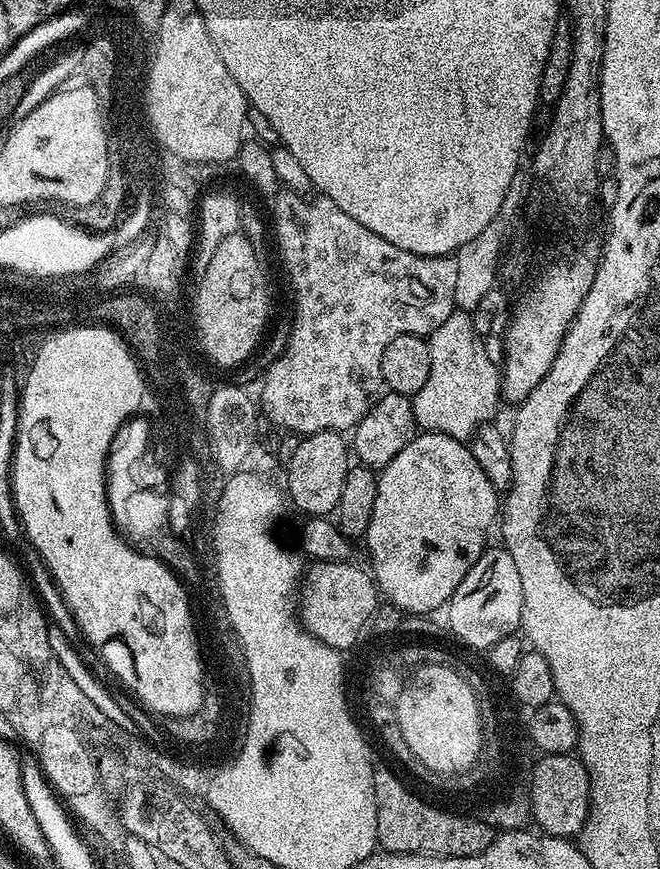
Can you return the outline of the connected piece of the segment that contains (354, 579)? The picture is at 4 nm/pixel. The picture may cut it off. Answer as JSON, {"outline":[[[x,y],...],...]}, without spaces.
{"outline":[[[339,560],[313,563],[302,577],[302,587],[298,592],[298,619],[314,638],[326,646],[337,650],[348,650],[356,630],[365,617],[373,617],[378,601],[378,589],[375,579],[364,572],[356,562]]]}

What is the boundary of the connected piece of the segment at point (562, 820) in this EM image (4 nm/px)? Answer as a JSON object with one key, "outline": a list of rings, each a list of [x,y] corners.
{"outline":[[[544,754],[539,758],[541,760],[530,768],[536,778],[535,807],[531,813],[535,827],[541,833],[551,829],[552,832],[567,833],[571,838],[579,837],[592,807],[586,766],[572,754]]]}

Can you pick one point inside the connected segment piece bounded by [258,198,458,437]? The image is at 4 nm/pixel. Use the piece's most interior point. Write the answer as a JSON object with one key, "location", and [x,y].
{"location":[355,292]}

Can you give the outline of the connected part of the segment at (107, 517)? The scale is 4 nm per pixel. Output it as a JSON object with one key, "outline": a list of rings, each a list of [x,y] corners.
{"outline":[[[69,330],[68,336],[60,336],[60,340],[52,340],[52,345],[43,348],[40,352],[36,370],[29,372],[22,384],[19,393],[19,424],[16,436],[20,439],[20,453],[14,462],[14,496],[15,511],[18,513],[23,531],[28,532],[28,540],[33,544],[40,559],[48,567],[51,577],[57,588],[68,604],[69,610],[76,619],[83,639],[88,639],[93,649],[100,653],[100,657],[118,674],[118,678],[125,686],[138,697],[145,708],[155,706],[164,708],[165,714],[187,714],[188,708],[196,708],[196,700],[200,700],[200,668],[196,668],[196,648],[192,648],[192,627],[188,628],[188,612],[184,605],[183,597],[180,597],[181,577],[176,577],[166,565],[152,556],[143,556],[131,548],[129,541],[119,532],[116,533],[112,511],[108,505],[108,489],[106,487],[106,465],[109,463],[109,448],[112,439],[119,432],[118,421],[126,423],[124,415],[132,412],[140,400],[140,380],[136,380],[136,368],[132,368],[131,362],[126,362],[126,343],[123,339],[113,339],[108,332],[92,332],[90,330]]]}

